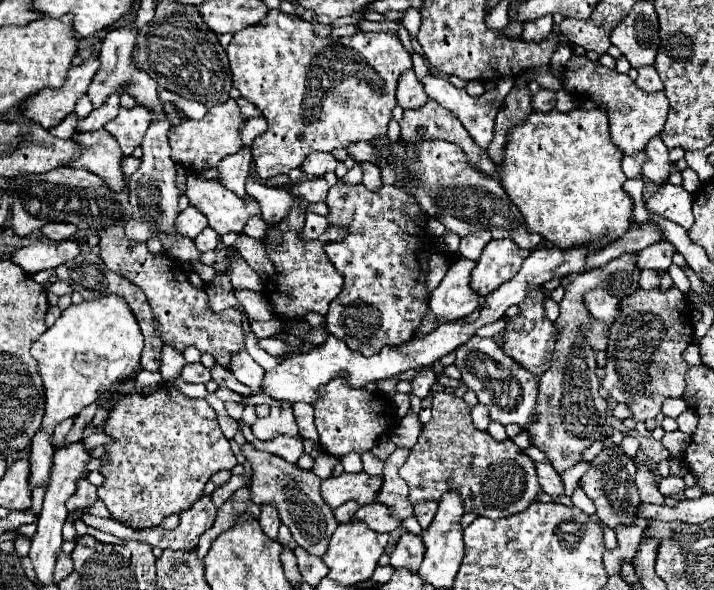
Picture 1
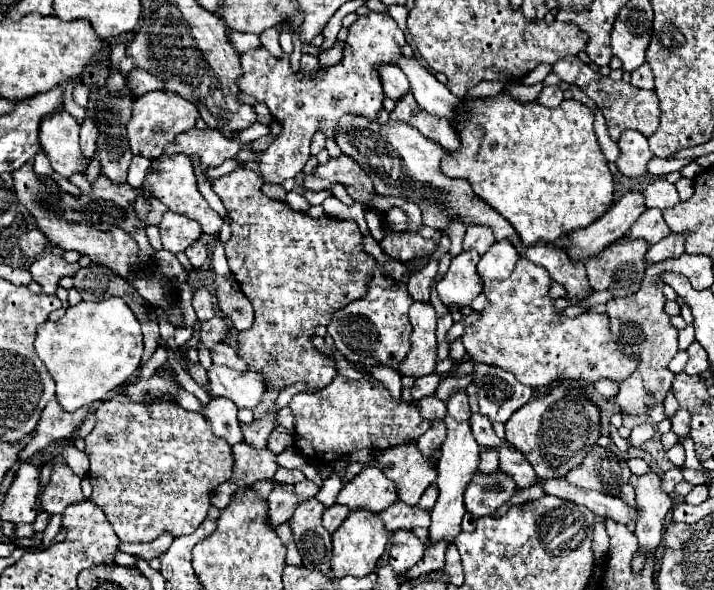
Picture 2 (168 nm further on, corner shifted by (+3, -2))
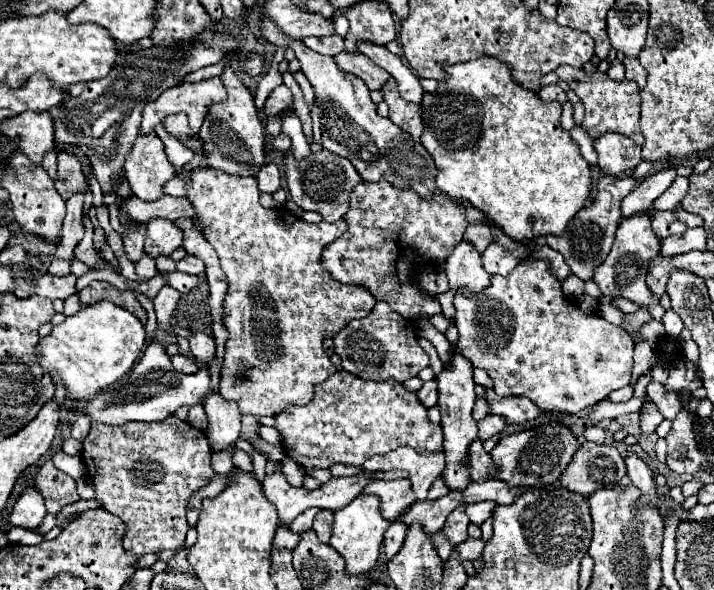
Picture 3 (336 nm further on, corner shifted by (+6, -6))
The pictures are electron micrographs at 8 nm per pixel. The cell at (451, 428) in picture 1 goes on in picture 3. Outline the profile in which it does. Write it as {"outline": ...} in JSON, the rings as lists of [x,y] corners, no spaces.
{"outline":[[[492,501],[472,503],[470,507],[466,507],[466,515],[468,515],[470,523],[474,523],[474,525],[478,525],[478,527],[480,527],[480,525],[482,525],[490,515],[492,515],[494,507],[496,507],[496,503],[492,503]]]}

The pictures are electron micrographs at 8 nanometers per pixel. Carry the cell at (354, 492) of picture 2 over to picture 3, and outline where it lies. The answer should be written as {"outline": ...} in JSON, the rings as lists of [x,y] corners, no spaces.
{"outline":[[[396,479],[396,481],[374,481],[370,483],[364,493],[374,493],[382,501],[382,515],[388,521],[398,521],[404,511],[416,501],[412,495],[412,483],[408,479]]]}

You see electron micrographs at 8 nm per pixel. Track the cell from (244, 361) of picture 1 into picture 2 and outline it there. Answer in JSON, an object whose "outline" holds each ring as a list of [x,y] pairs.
{"outline":[[[219,343],[217,347],[211,349],[211,359],[215,365],[221,365],[221,367],[229,367],[233,371],[249,371],[247,363],[243,363],[243,359],[239,359],[237,351],[231,349],[229,345],[225,343]]]}

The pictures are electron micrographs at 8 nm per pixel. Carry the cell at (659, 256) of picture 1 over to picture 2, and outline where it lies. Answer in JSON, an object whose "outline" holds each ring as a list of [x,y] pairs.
{"outline":[[[669,235],[667,239],[661,239],[657,245],[649,247],[649,251],[645,253],[645,263],[655,265],[655,263],[661,263],[667,259],[681,257],[685,253],[683,243],[685,243],[683,235]]]}

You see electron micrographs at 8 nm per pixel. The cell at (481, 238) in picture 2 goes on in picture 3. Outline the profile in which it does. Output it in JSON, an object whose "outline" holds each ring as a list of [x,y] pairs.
{"outline":[[[474,223],[474,225],[468,225],[468,229],[466,229],[466,233],[464,233],[464,239],[470,241],[480,253],[484,253],[484,249],[494,241],[492,227],[486,225],[486,223]]]}

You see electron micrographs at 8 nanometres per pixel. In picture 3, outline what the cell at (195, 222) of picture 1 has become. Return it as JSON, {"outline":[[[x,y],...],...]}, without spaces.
{"outline":[[[152,219],[146,223],[144,251],[152,257],[170,255],[182,243],[182,231],[168,219]]]}

